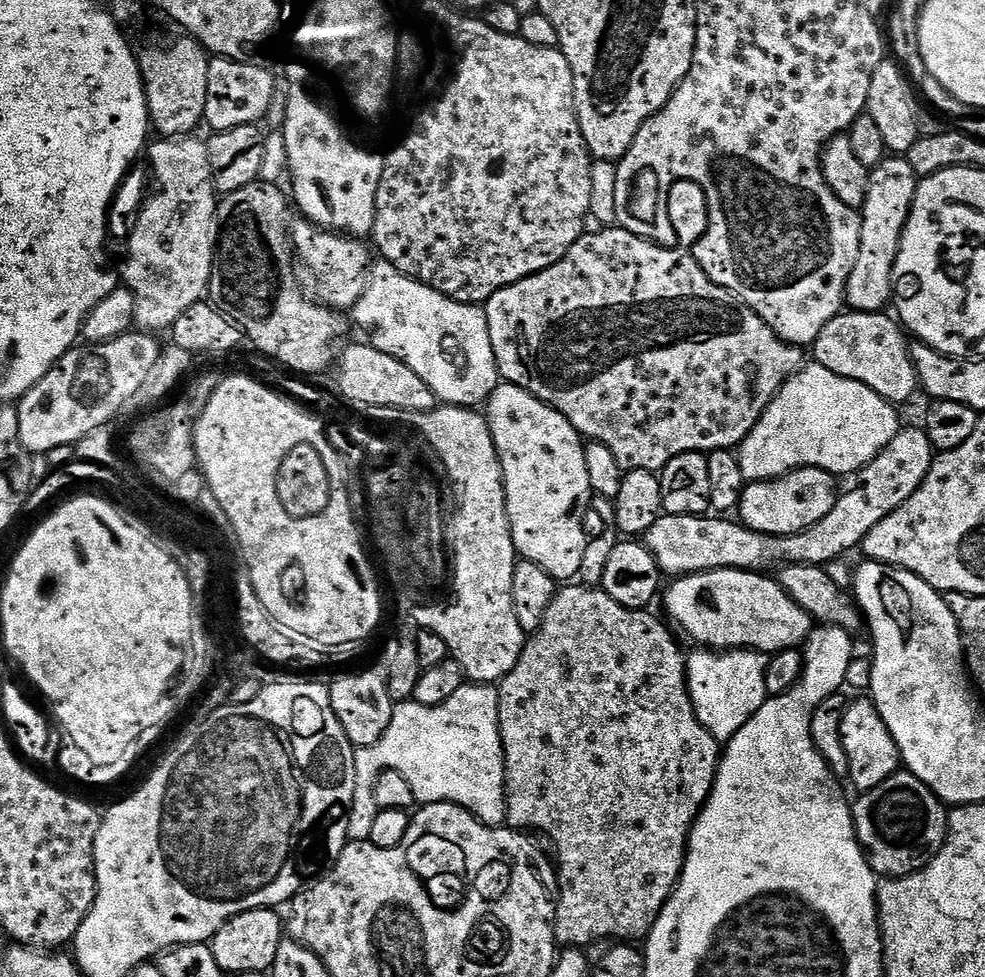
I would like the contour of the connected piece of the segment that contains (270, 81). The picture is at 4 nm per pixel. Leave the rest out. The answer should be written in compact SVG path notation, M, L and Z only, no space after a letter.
M223 58L209 59L208 65L210 66L210 83L206 85L206 114L203 123L209 124L213 133L234 130L234 126L259 125L260 119L271 110L272 99L276 96L276 80L267 72L267 67L264 64L247 64Z

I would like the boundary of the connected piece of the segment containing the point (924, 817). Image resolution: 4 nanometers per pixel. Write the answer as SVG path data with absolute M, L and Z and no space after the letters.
M895 772L886 782L874 786L868 792L859 793L852 804L852 821L856 827L856 837L872 871L880 878L899 878L920 872L942 850L948 836L948 813L940 800L913 772Z

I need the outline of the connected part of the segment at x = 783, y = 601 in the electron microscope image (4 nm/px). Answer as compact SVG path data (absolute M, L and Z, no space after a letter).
M724 568L673 579L670 583L672 585L669 588L667 585L662 596L664 608L668 611L667 619L696 643L693 645L703 646L708 650L751 650L775 654L787 648L800 648L812 635L814 621L806 614L806 610L802 610L802 606L798 606L798 602L791 600L784 587L773 577L771 580L770 576L759 571Z

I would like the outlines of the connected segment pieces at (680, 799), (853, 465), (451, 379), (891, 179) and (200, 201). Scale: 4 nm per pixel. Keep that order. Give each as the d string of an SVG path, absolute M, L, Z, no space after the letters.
M564 586L557 591L554 602L550 602L550 610L546 610L546 618L542 618L542 626L538 626L538 630L531 633L525 639L524 649L514 666L514 670L510 670L510 674L499 681L498 684L500 689L500 737L502 738L502 746L504 747L504 793L506 794L506 806L508 807L507 823L516 830L529 830L528 828L533 828L534 831L541 832L552 843L552 848L556 851L554 864L558 869L558 899L556 900L557 945L592 944L595 940L636 942L639 936L640 939L647 937L648 932L658 918L658 914L664 908L664 903L672 895L672 892L676 889L676 883L680 880L680 871L684 869L684 858L688 855L688 836L692 833L692 823L700 816L700 811L704 809L704 803L708 800L709 794L712 793L712 787L716 781L716 768L720 764L722 755L722 744L721 741L715 740L708 733L706 726L702 726L702 722L698 722L696 711L692 705L692 699L688 694L686 652L685 649L682 650L676 645L676 640L672 637L673 629L663 619L660 621L658 617L651 616L651 611L627 608L618 602L614 602L614 598L610 598L610 594L606 594L599 587L572 587L576 586Z
M805 363L781 386L754 430L740 443L738 455L744 479L776 480L793 468L821 468L837 478L851 477L900 431L902 421L896 412L870 386L830 374L821 364Z
M377 259L369 267L362 298L352 309L352 315L373 348L405 362L406 366L418 374L418 378L422 378L434 390L443 405L481 407L500 383L497 360L490 341L489 322L483 305L462 304L450 299L440 291L416 279L410 279L385 260Z
M889 155L877 168L868 173L866 202L859 209L860 245L854 270L846 282L846 304L854 312L884 312L892 300L892 275L898 258L902 230L908 221L916 197L918 177L903 155Z
M189 134L186 136L177 136L175 138L156 138L147 145L146 157L148 164L152 167L152 185L148 188L148 197L144 200L144 205L140 208L140 217L136 220L136 225L132 228L132 233L128 236L128 265L122 272L122 284L134 294L134 318L136 319L135 327L141 332L149 334L167 333L194 306L198 301L205 299L208 295L208 283L210 282L210 270L212 269L212 259L216 253L216 205L218 203L218 193L216 184L212 180L212 167L208 157L208 145L203 139L199 140L199 135Z

